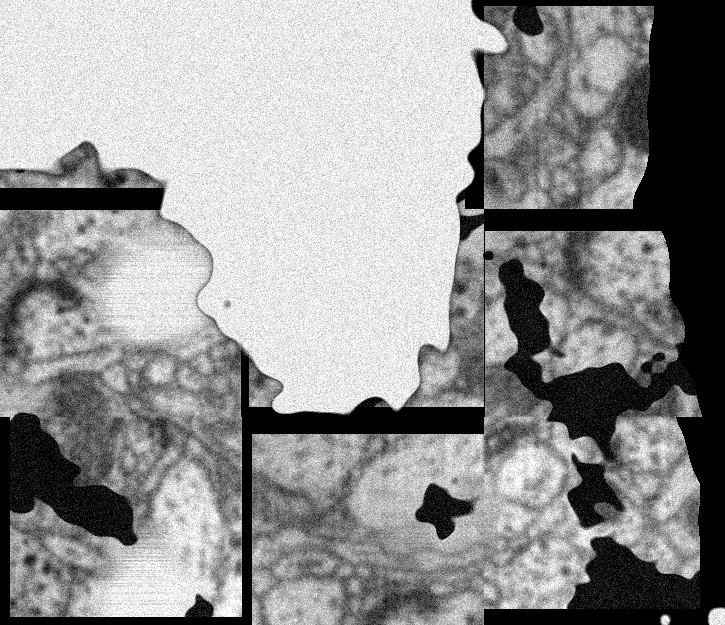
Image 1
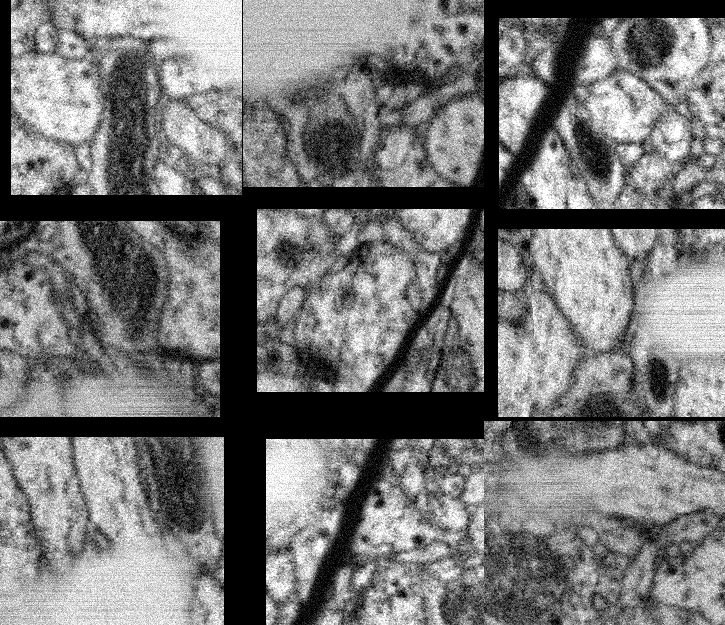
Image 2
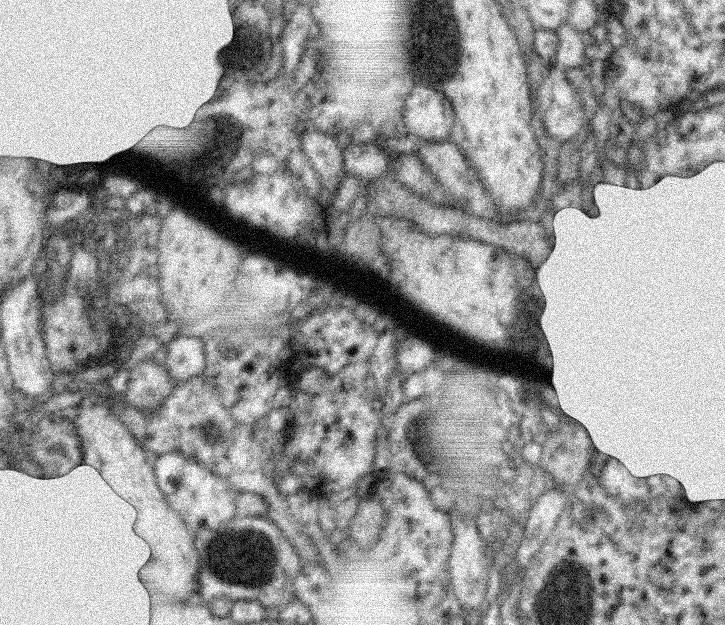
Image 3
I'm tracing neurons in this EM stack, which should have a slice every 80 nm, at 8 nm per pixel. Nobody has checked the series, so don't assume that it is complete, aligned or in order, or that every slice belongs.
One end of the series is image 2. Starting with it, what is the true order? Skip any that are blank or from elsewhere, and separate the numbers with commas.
2, 1, 3

